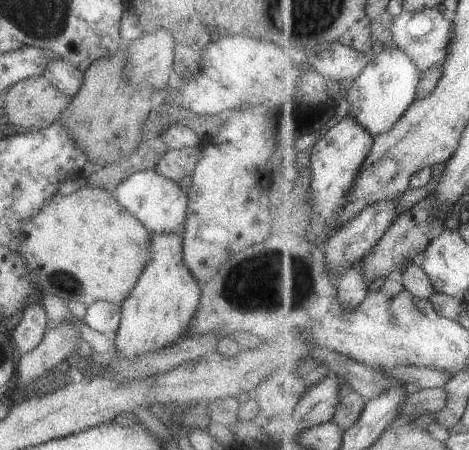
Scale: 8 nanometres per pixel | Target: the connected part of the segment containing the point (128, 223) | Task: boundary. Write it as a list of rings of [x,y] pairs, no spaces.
[[[80,184],[79,190],[69,195],[59,191],[29,220],[21,222],[24,240],[17,252],[39,278],[39,292],[52,293],[68,302],[90,306],[97,300],[119,304],[129,297],[137,285],[147,262],[152,258],[150,232],[141,221],[128,212],[112,193]]]

